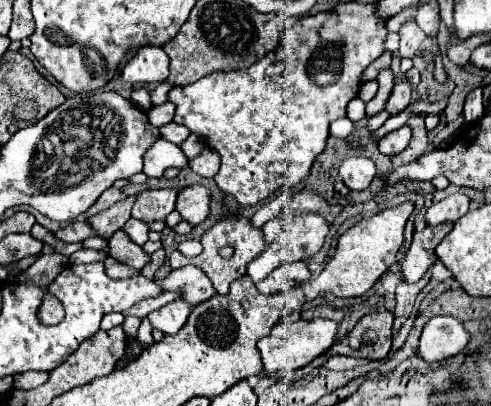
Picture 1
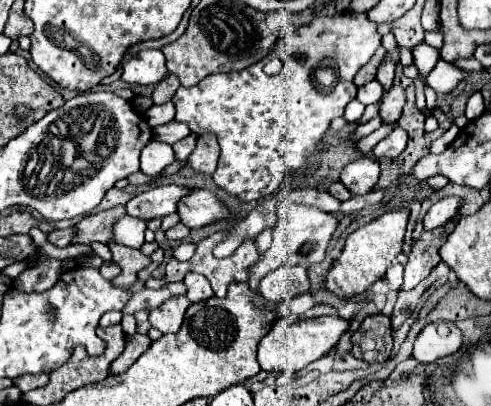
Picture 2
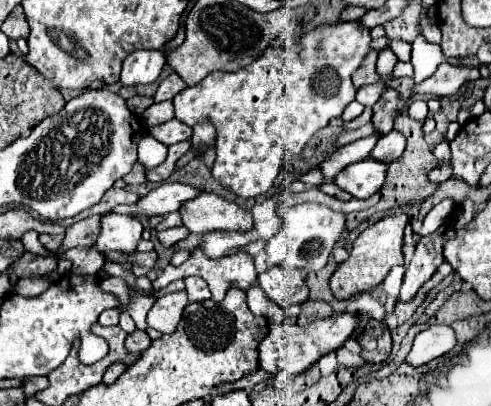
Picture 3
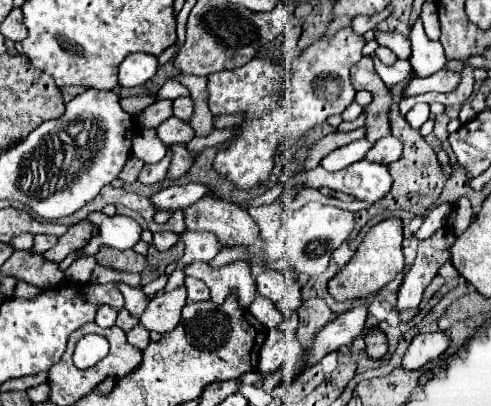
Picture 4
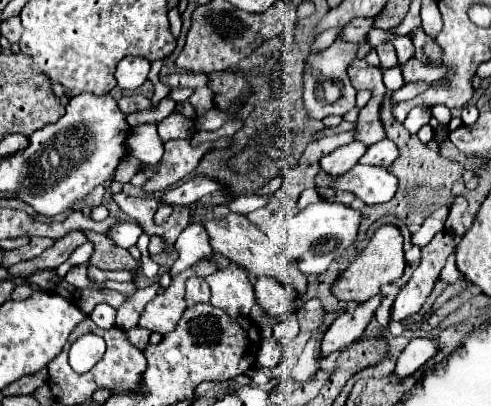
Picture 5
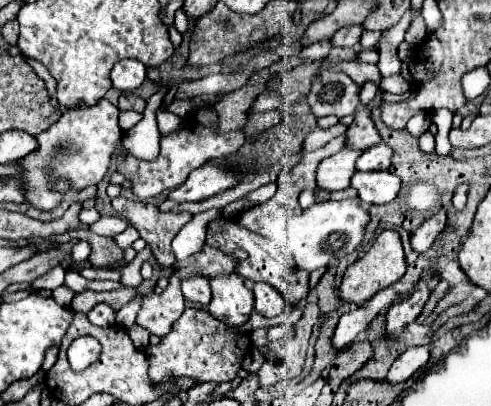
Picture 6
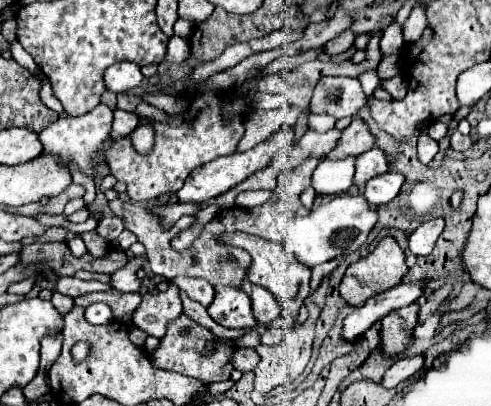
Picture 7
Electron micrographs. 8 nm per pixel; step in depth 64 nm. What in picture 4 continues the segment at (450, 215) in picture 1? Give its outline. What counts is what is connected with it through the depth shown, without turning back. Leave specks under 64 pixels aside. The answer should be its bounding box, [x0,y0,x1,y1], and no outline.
[414,202,452,240]

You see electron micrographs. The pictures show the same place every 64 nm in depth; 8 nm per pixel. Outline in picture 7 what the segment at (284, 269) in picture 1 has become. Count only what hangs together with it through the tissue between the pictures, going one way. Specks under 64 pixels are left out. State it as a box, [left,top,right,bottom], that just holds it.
[250,286,280,326]

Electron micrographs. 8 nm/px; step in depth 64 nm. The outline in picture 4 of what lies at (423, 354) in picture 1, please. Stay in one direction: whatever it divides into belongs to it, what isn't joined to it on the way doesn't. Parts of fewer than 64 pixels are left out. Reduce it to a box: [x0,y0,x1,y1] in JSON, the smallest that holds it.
[402,332,450,370]

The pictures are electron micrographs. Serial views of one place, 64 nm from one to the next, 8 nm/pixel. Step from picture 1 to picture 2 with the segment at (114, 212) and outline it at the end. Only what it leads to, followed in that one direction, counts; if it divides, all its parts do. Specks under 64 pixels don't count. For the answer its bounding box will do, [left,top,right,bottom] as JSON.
[72,206,124,244]

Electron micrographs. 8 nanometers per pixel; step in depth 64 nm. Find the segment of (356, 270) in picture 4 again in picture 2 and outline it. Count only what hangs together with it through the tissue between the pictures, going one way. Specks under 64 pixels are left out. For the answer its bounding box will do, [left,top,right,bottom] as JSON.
[326,208,408,298]

